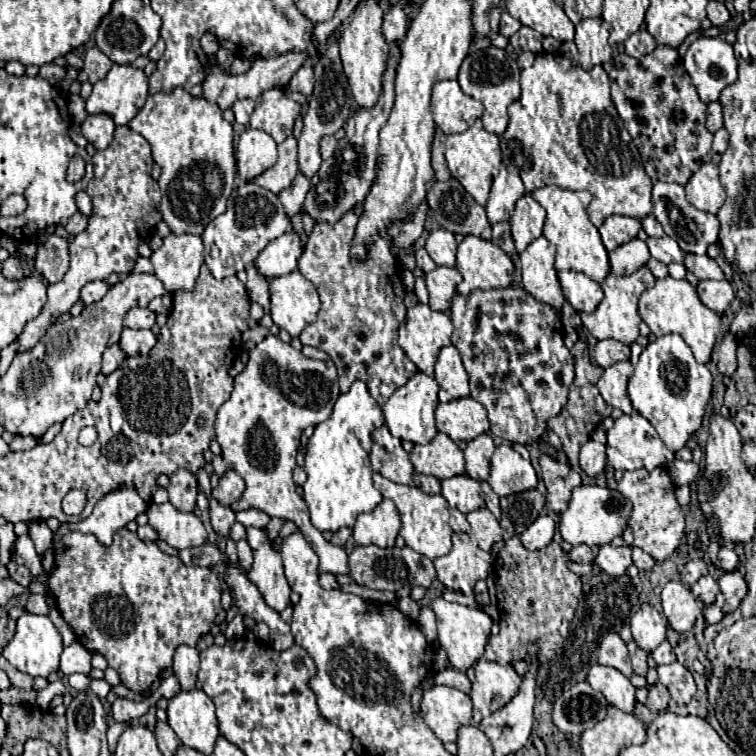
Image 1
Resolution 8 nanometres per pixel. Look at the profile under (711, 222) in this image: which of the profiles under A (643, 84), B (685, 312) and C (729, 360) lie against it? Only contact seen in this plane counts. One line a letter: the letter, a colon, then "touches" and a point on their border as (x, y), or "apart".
A: touches (669, 181)
B: apart
C: apart

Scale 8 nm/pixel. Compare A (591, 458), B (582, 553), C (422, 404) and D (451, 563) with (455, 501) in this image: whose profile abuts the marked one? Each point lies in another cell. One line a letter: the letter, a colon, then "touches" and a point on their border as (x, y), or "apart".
A: apart
B: apart
C: apart
D: apart

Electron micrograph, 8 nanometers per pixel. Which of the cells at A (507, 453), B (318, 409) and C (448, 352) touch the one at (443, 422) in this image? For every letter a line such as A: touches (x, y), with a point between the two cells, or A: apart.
A: apart
B: apart
C: touches (454, 400)

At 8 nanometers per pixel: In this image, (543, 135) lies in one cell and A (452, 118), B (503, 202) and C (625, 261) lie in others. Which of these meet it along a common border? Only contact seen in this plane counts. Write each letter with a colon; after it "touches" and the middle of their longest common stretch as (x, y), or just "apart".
A: apart
B: touches (517, 174)
C: apart

